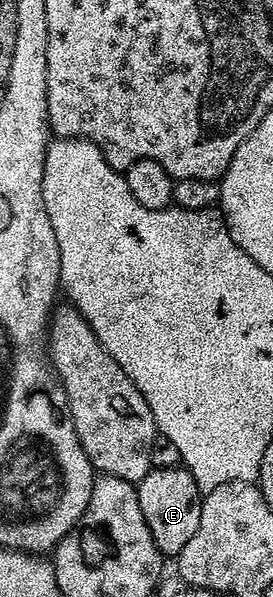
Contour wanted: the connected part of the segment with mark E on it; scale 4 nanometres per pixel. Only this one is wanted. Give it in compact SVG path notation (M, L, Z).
M183 466L153 468L146 478L138 481L136 493L138 506L142 506L142 518L146 518L146 526L150 526L150 534L160 553L169 558L179 556L182 546L194 538L194 530L198 530L198 518L202 518L202 493L192 473Z

